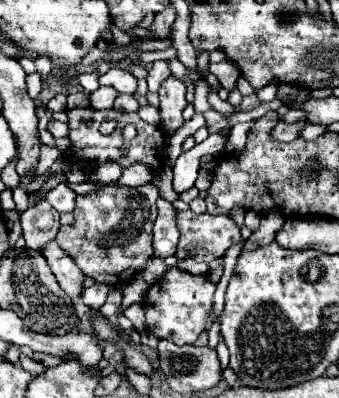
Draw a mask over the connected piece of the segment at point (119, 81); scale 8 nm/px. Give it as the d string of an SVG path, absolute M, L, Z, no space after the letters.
M111 68L107 74L101 74L99 84L111 86L123 94L135 94L135 90L137 90L137 78L125 70L119 70L119 68Z

